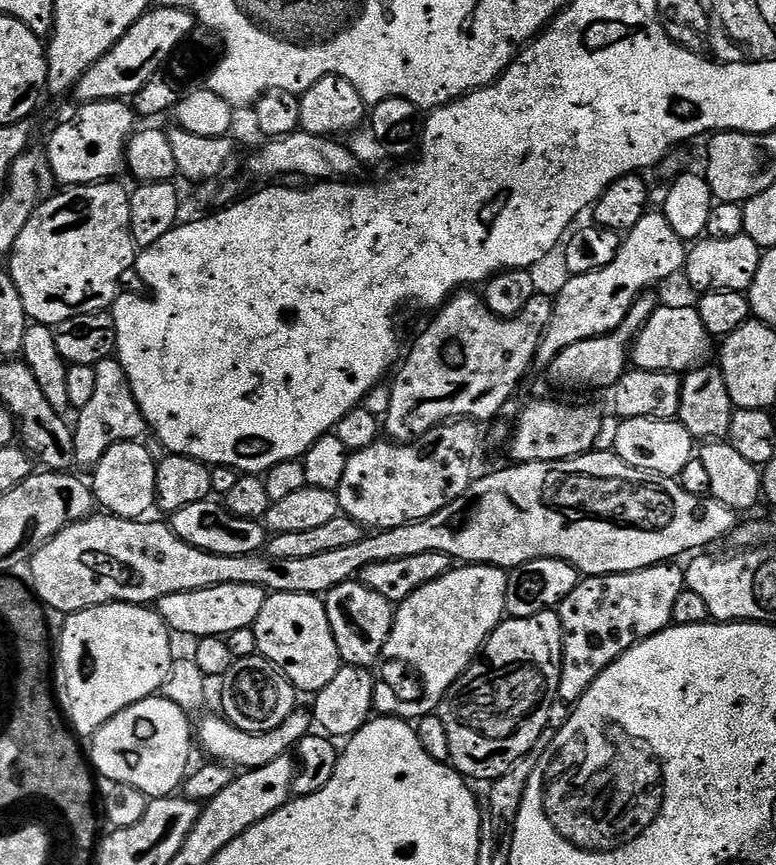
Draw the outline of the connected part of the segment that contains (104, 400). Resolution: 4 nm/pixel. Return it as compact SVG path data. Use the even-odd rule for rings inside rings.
M119 359L104 360L95 365L98 374L98 390L94 390L92 401L85 408L79 409L77 420L74 420L74 454L75 467L95 469L97 462L110 450L110 446L121 444L127 440L139 441L146 432L144 415L134 398L134 390L128 381L126 370Z

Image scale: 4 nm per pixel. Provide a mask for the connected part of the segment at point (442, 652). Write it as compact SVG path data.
M493 564L453 566L446 574L426 582L395 609L390 638L383 657L398 660L416 671L410 678L420 687L420 696L388 696L384 682L377 683L374 709L381 716L419 718L435 713L444 695L461 674L481 655L488 635L505 619L508 572Z

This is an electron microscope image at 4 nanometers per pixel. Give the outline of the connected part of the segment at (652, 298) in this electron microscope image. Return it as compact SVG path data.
M652 290L644 292L635 300L629 314L615 331L576 342L558 355L554 362L547 365L546 372L549 378L556 385L564 388L605 388L608 390L615 387L617 381L627 371L632 341L659 307L659 295Z

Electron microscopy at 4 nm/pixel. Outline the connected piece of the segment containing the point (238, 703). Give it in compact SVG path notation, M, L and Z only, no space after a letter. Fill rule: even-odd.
M262 655L242 656L233 659L230 670L222 678L224 684L220 688L220 704L222 715L225 720L229 720L238 730L247 732L265 732L274 730L274 726L282 726L286 718L290 718L292 712L297 711L298 693L296 688L270 662Z

